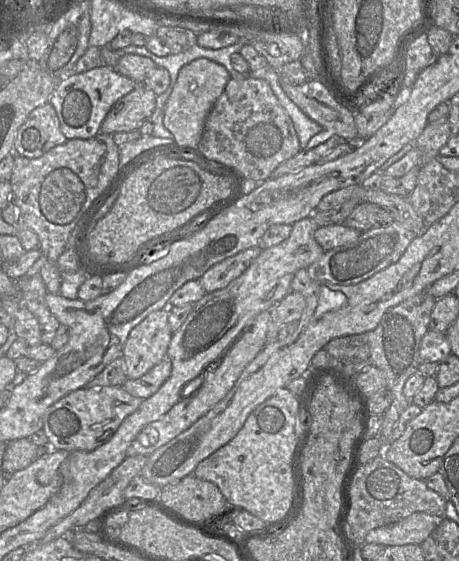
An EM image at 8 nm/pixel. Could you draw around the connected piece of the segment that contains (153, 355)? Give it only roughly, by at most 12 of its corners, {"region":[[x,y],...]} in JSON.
{"region":[[168,309],[129,333],[121,356],[127,379],[167,357]]}

